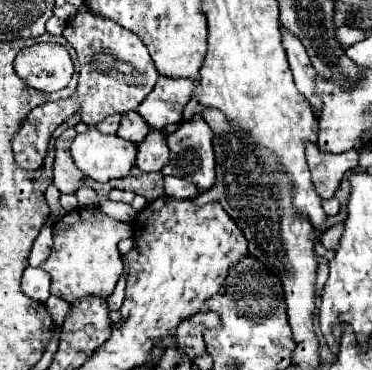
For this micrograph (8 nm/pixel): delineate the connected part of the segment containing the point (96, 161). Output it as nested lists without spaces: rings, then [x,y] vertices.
[[[89,128],[73,140],[71,156],[85,176],[97,182],[109,182],[113,178],[125,178],[131,172],[137,144],[117,134],[101,134],[97,128]]]

